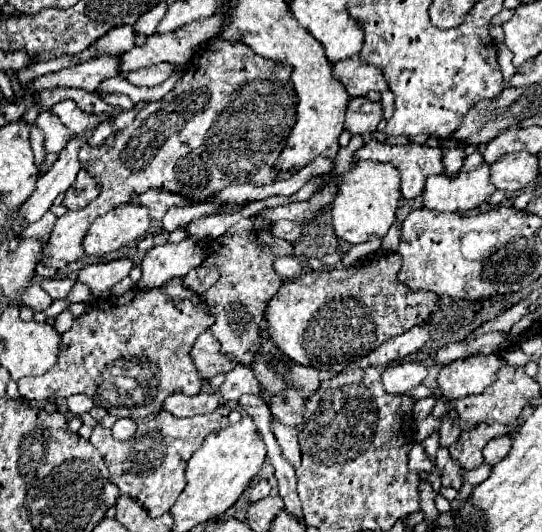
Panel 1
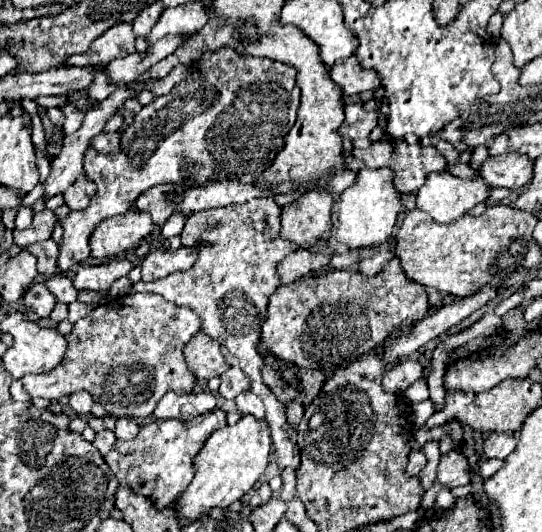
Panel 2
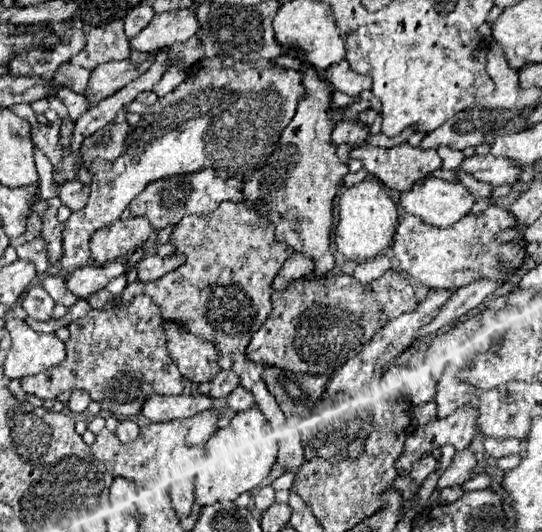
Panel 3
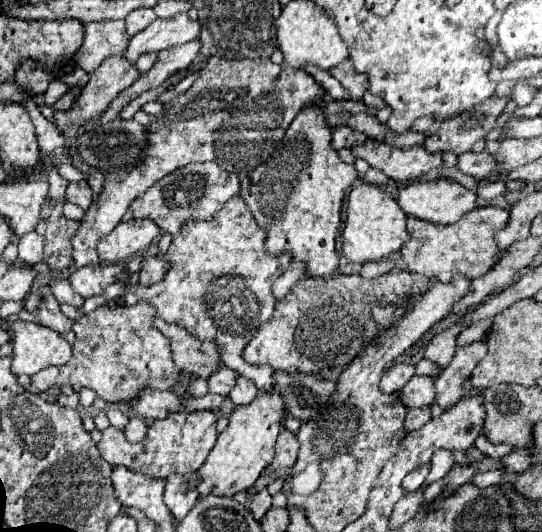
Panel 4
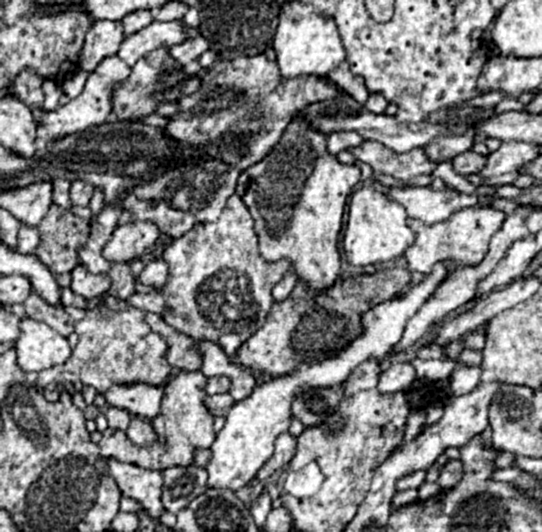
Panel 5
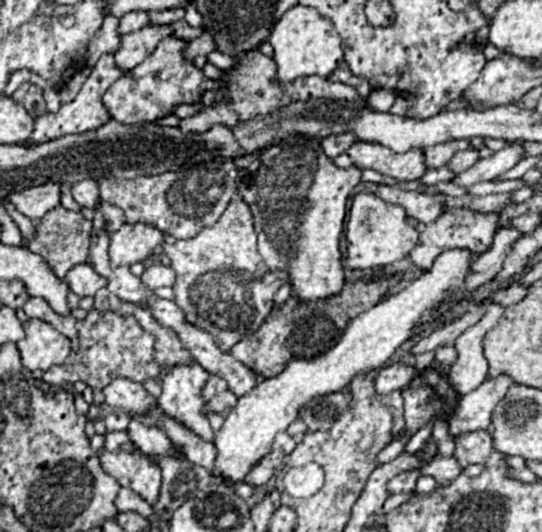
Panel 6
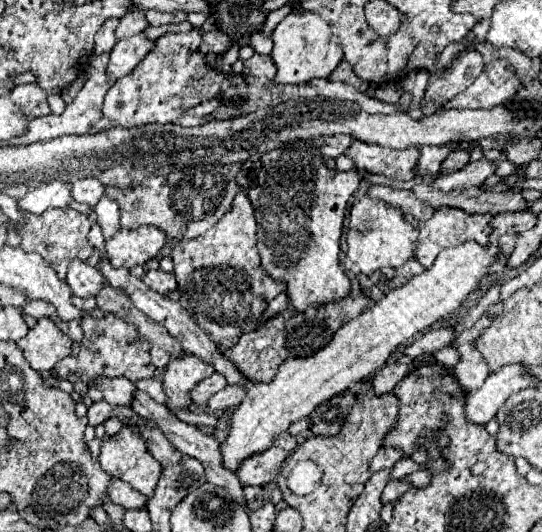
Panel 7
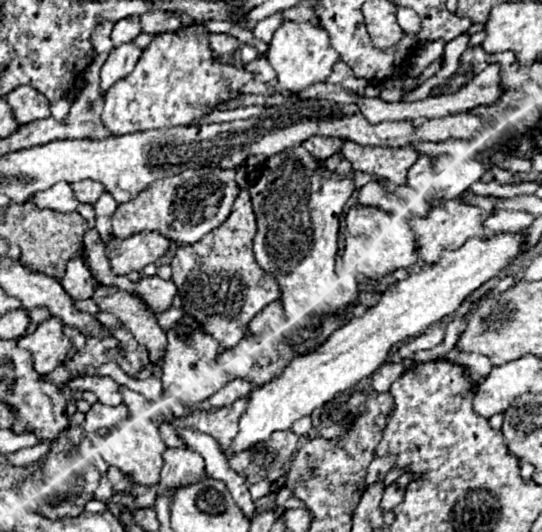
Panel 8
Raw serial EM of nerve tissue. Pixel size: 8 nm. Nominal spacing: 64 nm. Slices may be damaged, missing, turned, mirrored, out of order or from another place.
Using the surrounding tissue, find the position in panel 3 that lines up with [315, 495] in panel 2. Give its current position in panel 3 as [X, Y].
[319, 494]

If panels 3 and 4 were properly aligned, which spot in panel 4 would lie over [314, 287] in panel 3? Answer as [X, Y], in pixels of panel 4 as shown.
[318, 286]

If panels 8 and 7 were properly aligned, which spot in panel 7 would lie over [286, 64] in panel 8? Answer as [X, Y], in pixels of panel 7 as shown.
[289, 62]

